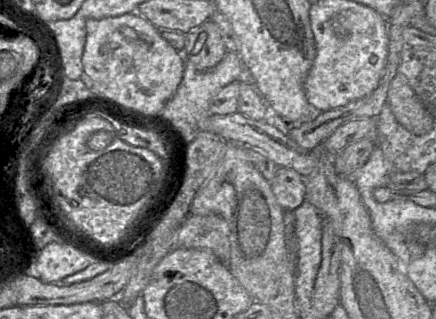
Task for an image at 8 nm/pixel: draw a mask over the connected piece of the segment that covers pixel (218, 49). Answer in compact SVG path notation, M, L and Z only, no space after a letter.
M207 20L186 34L183 51L185 60L193 63L199 71L216 66L227 53L220 29L216 23Z

